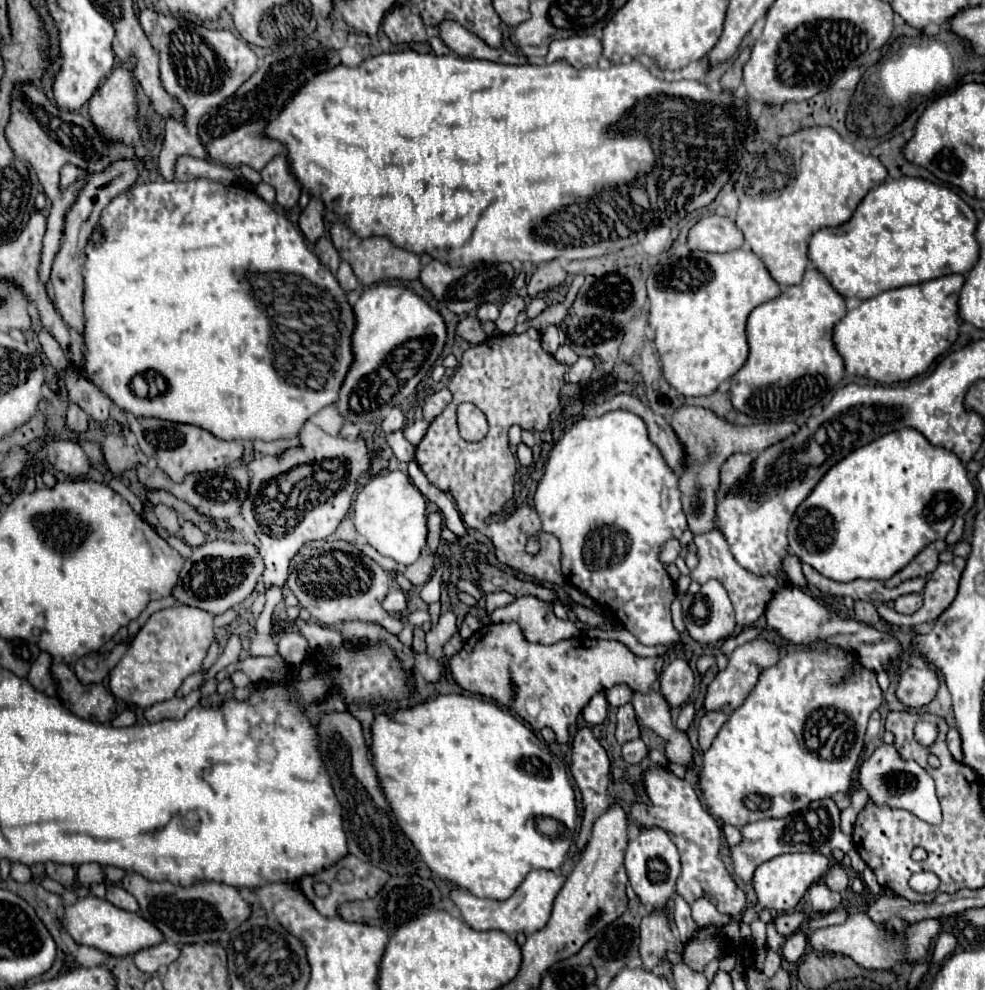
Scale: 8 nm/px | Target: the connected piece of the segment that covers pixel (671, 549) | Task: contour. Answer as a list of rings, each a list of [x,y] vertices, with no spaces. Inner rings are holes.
[[[670,539],[670,541],[666,541],[664,545],[662,545],[662,549],[660,549],[660,559],[662,559],[662,563],[672,563],[676,557],[680,555],[680,543],[678,543],[678,539]]]

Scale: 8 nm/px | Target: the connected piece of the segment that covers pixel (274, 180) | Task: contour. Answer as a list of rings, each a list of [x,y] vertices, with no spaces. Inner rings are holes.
[[[276,155],[262,171],[262,181],[272,185],[276,189],[276,203],[284,209],[290,209],[292,205],[296,205],[298,197],[300,197],[300,187],[296,183],[296,179],[290,175],[288,167],[286,167],[286,155]]]

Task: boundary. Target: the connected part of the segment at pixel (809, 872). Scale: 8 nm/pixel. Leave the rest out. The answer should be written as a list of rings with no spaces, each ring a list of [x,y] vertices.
[[[792,853],[792,855],[778,855],[766,863],[762,863],[754,873],[754,889],[758,895],[758,903],[764,909],[772,911],[790,911],[798,905],[806,889],[818,881],[830,867],[830,859],[820,853]]]

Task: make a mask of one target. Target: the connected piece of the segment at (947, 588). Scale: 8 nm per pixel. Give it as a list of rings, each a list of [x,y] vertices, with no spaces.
[[[954,557],[952,563],[938,563],[936,571],[926,577],[926,587],[922,591],[924,605],[914,615],[890,615],[890,607],[878,603],[878,613],[892,625],[918,625],[932,623],[956,597],[958,581],[964,571],[966,561],[962,557]]]

